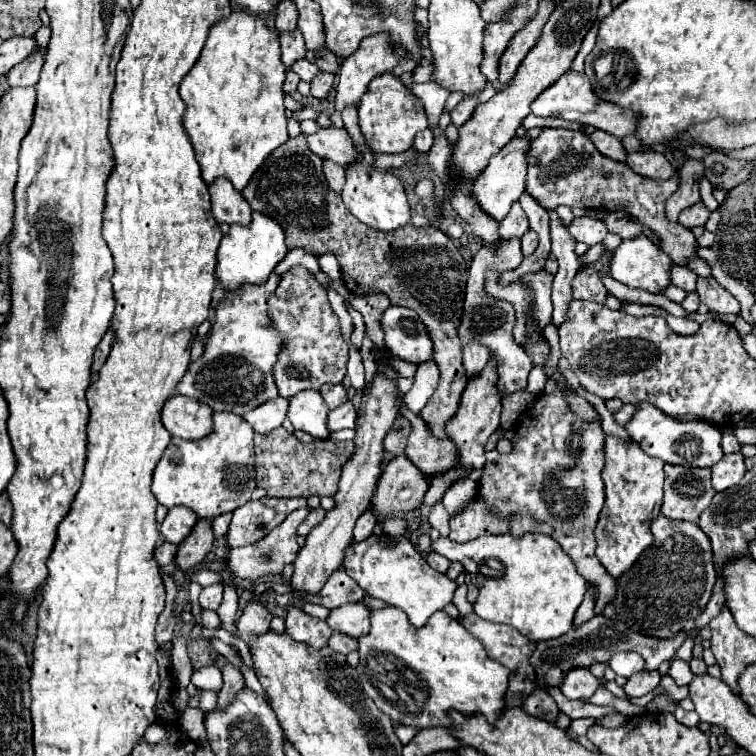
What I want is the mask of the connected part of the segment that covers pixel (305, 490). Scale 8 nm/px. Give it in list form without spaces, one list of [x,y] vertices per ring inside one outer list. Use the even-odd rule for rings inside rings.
[[[277,428],[269,434],[255,434],[255,470],[257,484],[263,486],[269,494],[279,496],[279,486],[283,488],[283,498],[293,496],[335,496],[343,464],[351,458],[355,450],[353,442],[331,442],[331,440],[313,440],[311,444],[301,444],[285,428]]]

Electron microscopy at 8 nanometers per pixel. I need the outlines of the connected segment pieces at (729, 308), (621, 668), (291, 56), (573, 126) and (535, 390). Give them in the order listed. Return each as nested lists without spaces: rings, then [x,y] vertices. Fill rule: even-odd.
[[[701,278],[697,280],[697,292],[703,304],[709,306],[711,312],[717,314],[739,314],[739,302],[737,298],[727,292],[721,284],[717,284],[715,278]]]
[[[617,652],[609,660],[609,666],[615,674],[631,678],[633,674],[637,674],[645,668],[645,660],[641,658],[641,654],[635,654],[635,652]]]
[[[299,30],[279,34],[279,40],[281,40],[281,60],[287,68],[291,68],[295,60],[305,58],[307,50],[305,50],[305,42]]]
[[[529,114],[525,120],[523,120],[523,126],[525,130],[531,130],[531,128],[537,127],[552,127],[552,128],[565,128],[568,130],[582,131],[582,125],[577,122],[570,122],[561,118],[537,118],[535,114]]]
[[[533,368],[531,374],[529,374],[529,382],[527,382],[527,388],[525,390],[529,394],[541,394],[541,390],[545,388],[545,382],[547,382],[545,372],[541,368]]]

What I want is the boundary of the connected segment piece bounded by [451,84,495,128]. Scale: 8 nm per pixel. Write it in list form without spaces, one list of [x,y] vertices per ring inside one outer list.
[[[491,84],[485,86],[485,90],[481,90],[481,94],[471,94],[469,98],[463,98],[453,110],[451,110],[451,122],[461,128],[463,122],[467,122],[471,118],[471,114],[475,112],[475,108],[487,100],[491,100],[495,96],[495,90]]]

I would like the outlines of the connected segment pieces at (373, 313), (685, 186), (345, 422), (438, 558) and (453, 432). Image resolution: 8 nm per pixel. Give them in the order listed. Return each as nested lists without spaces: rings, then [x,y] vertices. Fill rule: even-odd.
[[[351,294],[349,296],[349,304],[357,312],[363,314],[363,320],[365,320],[365,326],[367,326],[367,336],[371,338],[375,348],[387,356],[389,350],[387,350],[387,346],[383,342],[383,330],[381,330],[379,320],[381,320],[383,310],[391,306],[389,298],[385,298],[385,294],[365,294],[365,296]]]
[[[687,160],[683,166],[679,166],[679,188],[667,198],[667,218],[677,220],[679,212],[685,206],[691,206],[701,200],[699,194],[699,180],[703,178],[703,160]]]
[[[345,402],[339,408],[335,408],[335,410],[329,412],[327,426],[329,426],[331,432],[343,430],[343,428],[355,428],[355,418],[357,418],[355,406],[351,402]]]
[[[429,554],[429,556],[427,556],[427,564],[429,564],[433,570],[445,574],[451,562],[449,562],[445,556],[441,556],[441,554]]]
[[[491,360],[477,378],[469,380],[469,384],[467,384],[463,396],[461,396],[461,402],[459,402],[459,408],[457,408],[455,416],[445,426],[445,432],[447,432],[449,440],[453,440],[455,446],[457,446],[457,466],[455,466],[455,470],[457,468],[477,470],[477,468],[485,466],[485,442],[497,430],[499,414],[501,414],[501,396],[495,388],[495,380],[497,380],[495,362]]]

